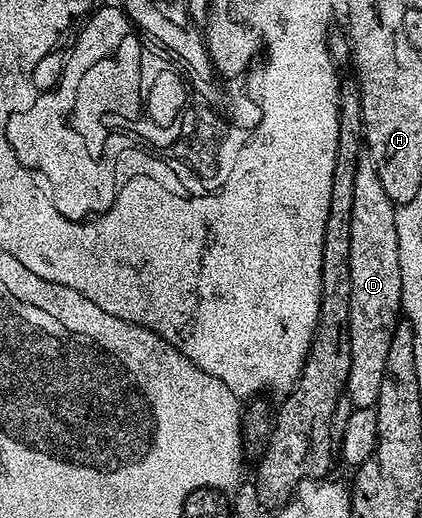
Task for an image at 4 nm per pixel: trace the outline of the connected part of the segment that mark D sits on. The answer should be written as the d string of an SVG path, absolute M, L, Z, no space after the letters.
M362 155L357 162L355 174L355 198L351 202L351 310L349 311L349 337L351 338L351 370L345 383L344 391L354 408L373 408L379 398L379 386L383 386L383 370L387 370L387 354L391 351L391 334L395 334L395 326L402 319L401 311L401 275L399 274L399 238L395 234L395 205L387 198L387 190L383 190L383 182L379 182L377 168L369 155Z

